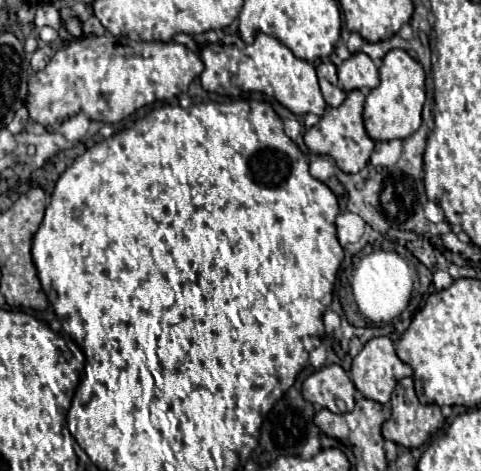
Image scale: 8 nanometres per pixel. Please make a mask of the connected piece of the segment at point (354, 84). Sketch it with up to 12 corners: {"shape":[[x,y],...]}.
{"shape":[[363,52],[345,60],[337,86],[369,92],[379,84],[373,60]]}

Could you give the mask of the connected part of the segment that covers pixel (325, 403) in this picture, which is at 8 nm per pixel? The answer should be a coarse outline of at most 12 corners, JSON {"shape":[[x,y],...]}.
{"shape":[[339,364],[313,372],[301,392],[335,414],[355,407],[355,386]]}

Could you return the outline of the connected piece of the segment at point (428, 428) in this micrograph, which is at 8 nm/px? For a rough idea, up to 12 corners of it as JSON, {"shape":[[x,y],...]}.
{"shape":[[411,378],[397,382],[383,438],[417,448],[445,424],[421,404]]}

